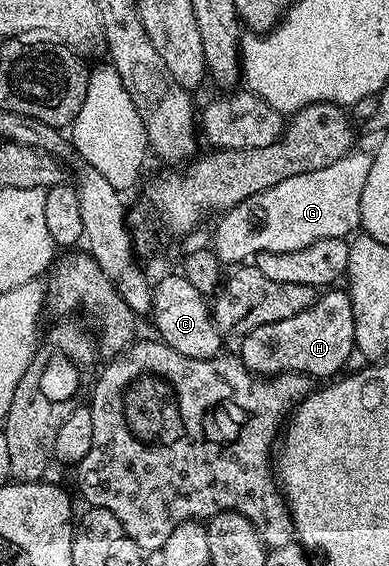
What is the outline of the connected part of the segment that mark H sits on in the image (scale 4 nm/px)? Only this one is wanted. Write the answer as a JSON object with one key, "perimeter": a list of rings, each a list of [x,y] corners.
{"perimeter":[[[331,287],[320,292],[315,301],[301,315],[281,319],[281,323],[265,323],[253,331],[242,334],[237,350],[239,360],[245,363],[250,373],[274,375],[277,373],[306,373],[312,379],[331,379],[340,372],[339,368],[350,359],[355,348],[355,324],[353,323],[353,303],[351,295],[343,287]]]}

